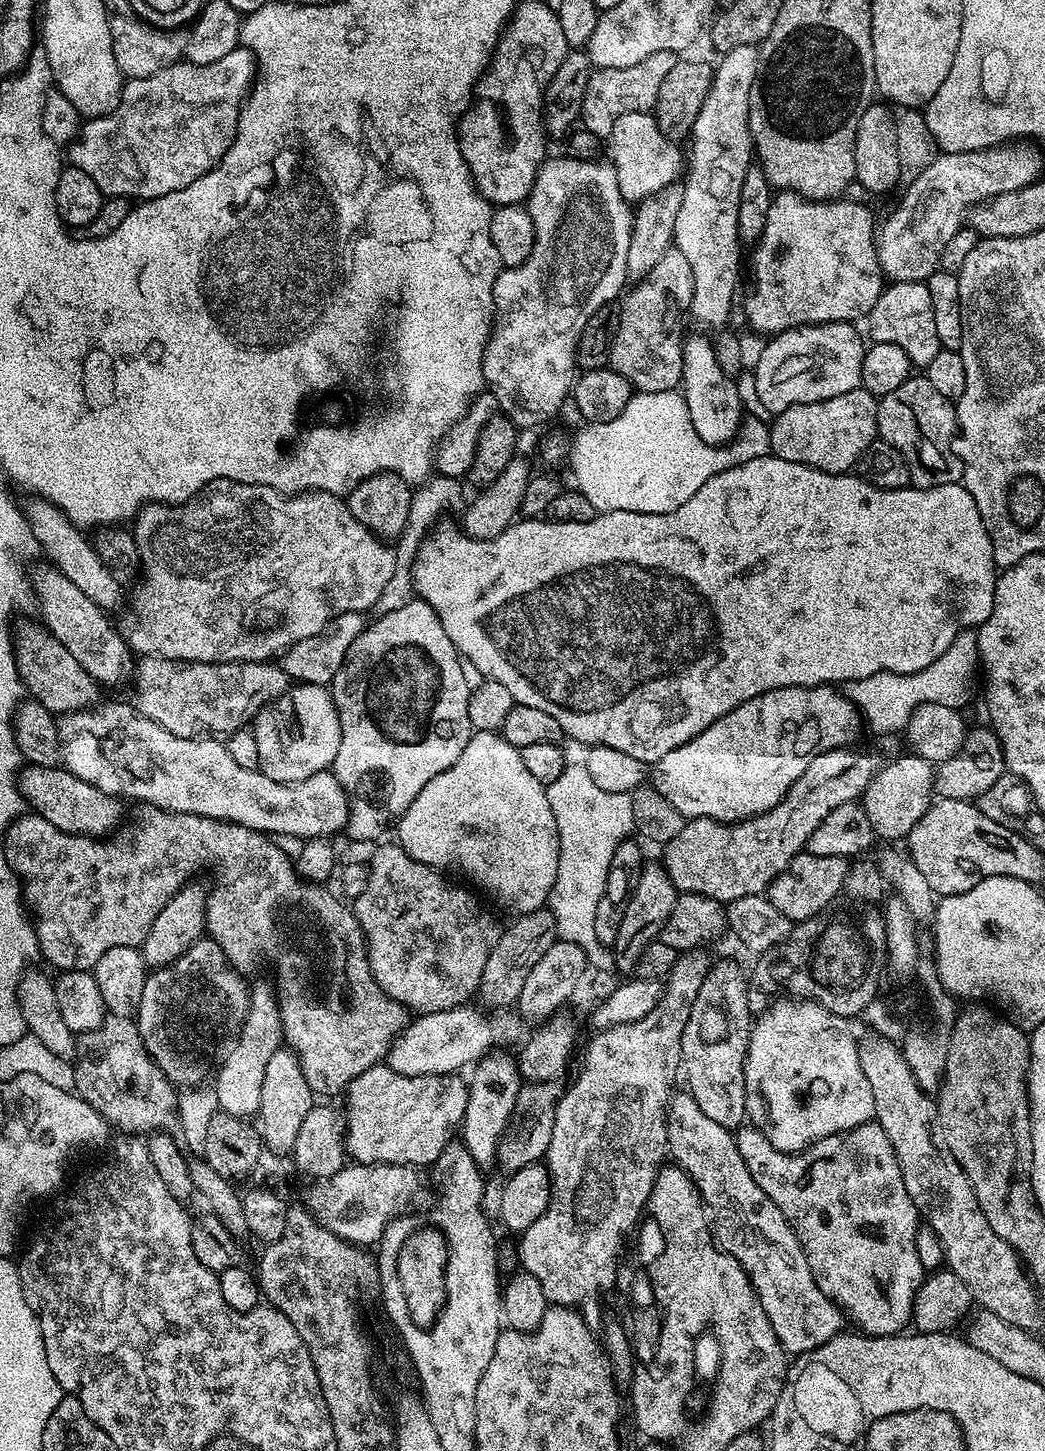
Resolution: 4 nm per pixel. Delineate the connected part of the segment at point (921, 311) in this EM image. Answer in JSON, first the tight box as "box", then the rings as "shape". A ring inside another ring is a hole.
{"box":[866,282,942,370],"shape":[[[924,282],[889,283],[866,317],[867,335],[872,335],[871,339],[875,343],[890,342],[890,346],[906,350],[906,358],[910,358],[912,365],[920,370],[927,369],[934,354],[942,351],[938,342],[938,330],[942,324],[936,321],[938,309],[930,303],[934,292],[928,286]]]}

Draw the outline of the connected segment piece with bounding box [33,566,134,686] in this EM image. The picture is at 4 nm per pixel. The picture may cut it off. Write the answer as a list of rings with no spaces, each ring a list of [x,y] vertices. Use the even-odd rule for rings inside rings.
[[[54,566],[40,569],[34,574],[33,595],[36,604],[40,606],[42,623],[70,655],[77,660],[101,686],[107,684],[120,684],[124,679],[131,677],[134,672],[134,653],[128,643],[120,636],[115,623],[107,620],[105,609],[100,608],[70,578],[58,571]]]

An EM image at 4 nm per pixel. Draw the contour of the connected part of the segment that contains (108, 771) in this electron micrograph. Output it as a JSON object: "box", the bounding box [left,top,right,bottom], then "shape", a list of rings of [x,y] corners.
{"box":[14,698,350,841],"shape":[[[28,698],[21,703],[16,709],[14,717],[14,727],[16,729],[16,741],[20,747],[23,759],[25,761],[41,764],[42,766],[57,767],[62,761],[63,767],[67,768],[70,774],[74,774],[78,778],[82,778],[82,782],[90,782],[94,786],[98,786],[106,794],[118,796],[125,801],[131,802],[136,800],[140,804],[152,804],[155,808],[162,808],[167,812],[185,812],[186,814],[194,814],[195,816],[208,816],[211,820],[227,820],[229,824],[241,824],[247,828],[251,828],[254,832],[262,832],[277,836],[299,836],[301,841],[318,840],[321,838],[335,837],[335,832],[343,833],[348,827],[348,817],[350,815],[350,805],[348,802],[348,794],[344,791],[344,787],[338,782],[338,778],[329,770],[319,772],[310,778],[306,778],[302,782],[290,782],[283,784],[282,782],[274,782],[274,778],[266,778],[266,774],[262,774],[259,768],[254,770],[246,770],[246,766],[238,766],[238,762],[234,762],[234,758],[230,758],[230,750],[227,743],[221,742],[216,738],[182,738],[178,734],[170,734],[170,730],[166,730],[166,726],[158,726],[158,722],[154,722],[149,716],[144,716],[131,703],[128,704],[104,704],[100,702],[91,710],[82,712],[66,712],[59,717],[60,732],[56,729],[57,717],[50,710],[46,710],[46,706],[42,706],[37,700]]]}

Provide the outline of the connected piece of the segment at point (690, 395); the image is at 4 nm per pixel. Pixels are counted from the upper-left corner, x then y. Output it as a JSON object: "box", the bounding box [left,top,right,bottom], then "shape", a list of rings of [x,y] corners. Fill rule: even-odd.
{"box":[682,335,746,446],"shape":[[[692,335],[685,339],[682,395],[686,410],[690,410],[690,422],[694,422],[694,430],[698,430],[698,438],[702,438],[702,442],[724,446],[735,441],[741,431],[746,409],[740,405],[740,392],[735,383],[737,381],[718,366],[711,339]]]}

